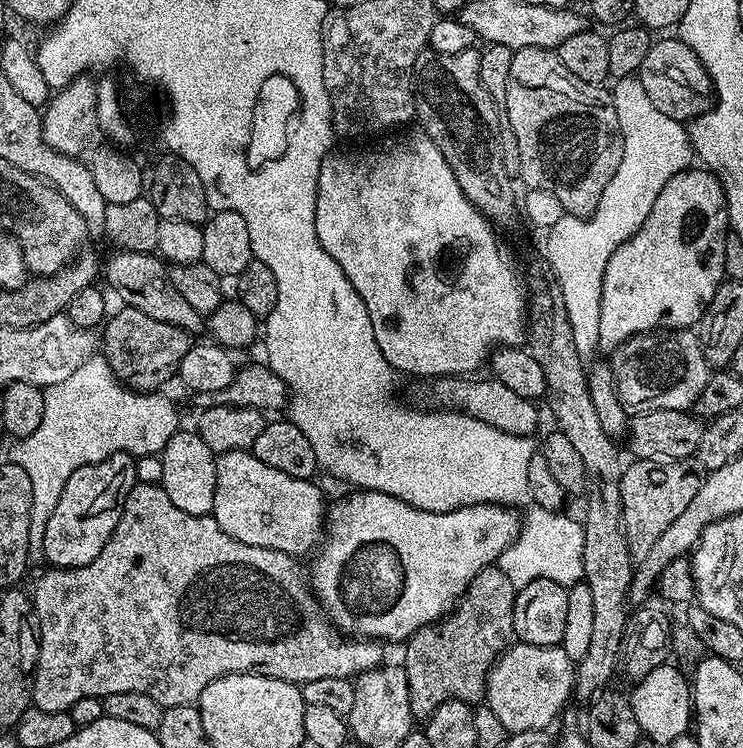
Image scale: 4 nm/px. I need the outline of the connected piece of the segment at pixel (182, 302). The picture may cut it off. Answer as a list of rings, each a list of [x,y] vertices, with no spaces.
[[[113,251],[108,261],[103,261],[102,276],[108,279],[108,284],[124,299],[123,303],[134,310],[142,310],[142,314],[150,314],[150,318],[158,318],[158,322],[170,322],[170,326],[178,326],[189,334],[204,332],[205,317],[174,290],[171,279],[166,275],[166,264],[159,255],[150,252]]]

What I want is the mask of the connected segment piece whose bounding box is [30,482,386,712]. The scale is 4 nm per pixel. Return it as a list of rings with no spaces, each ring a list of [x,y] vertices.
[[[137,482],[124,499],[124,509],[120,515],[114,534],[102,546],[102,554],[86,566],[77,568],[53,568],[39,573],[40,581],[36,589],[31,589],[32,605],[36,611],[36,623],[40,629],[40,649],[36,659],[36,671],[32,677],[32,702],[38,710],[67,712],[81,698],[105,697],[110,694],[123,694],[125,690],[145,692],[162,707],[179,704],[196,704],[202,690],[223,676],[234,676],[238,672],[251,672],[261,676],[277,676],[291,684],[302,686],[314,682],[314,678],[355,678],[385,663],[386,656],[379,643],[371,638],[345,638],[324,614],[316,593],[309,581],[296,569],[297,561],[282,550],[270,550],[266,546],[246,546],[238,538],[230,538],[222,526],[209,515],[195,516],[180,510],[170,502],[170,497],[160,484]]]

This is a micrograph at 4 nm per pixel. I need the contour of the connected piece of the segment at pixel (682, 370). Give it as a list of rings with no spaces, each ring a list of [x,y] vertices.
[[[692,330],[640,332],[611,353],[610,363],[618,398],[629,413],[654,410],[688,410],[702,394],[710,369],[700,337]]]

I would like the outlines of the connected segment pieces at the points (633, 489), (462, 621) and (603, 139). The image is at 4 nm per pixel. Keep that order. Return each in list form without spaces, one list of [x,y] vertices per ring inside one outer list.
[[[633,459],[622,474],[622,522],[626,534],[626,546],[633,561],[640,561],[650,554],[654,542],[658,542],[670,522],[690,506],[694,494],[702,490],[706,469],[699,459],[678,462],[650,462]]]
[[[499,566],[483,568],[443,620],[419,628],[406,641],[402,666],[410,686],[410,710],[417,721],[427,721],[442,702],[457,700],[476,706],[485,699],[488,675],[516,635],[514,602],[517,591],[514,582],[502,574]]]
[[[518,48],[512,53],[510,74],[506,82],[506,106],[502,112],[503,115],[510,118],[510,130],[514,130],[514,139],[518,142],[518,162],[520,163],[518,176],[519,179],[524,179],[523,187],[525,189],[550,190],[550,194],[555,194],[558,197],[558,202],[562,202],[567,215],[581,218],[592,216],[602,198],[602,190],[606,190],[606,182],[610,182],[610,178],[614,178],[614,170],[618,170],[618,162],[622,162],[624,129],[618,122],[618,110],[614,110],[611,91],[599,84],[582,82],[575,74],[570,74],[570,70],[566,70],[566,66],[562,66],[558,54],[551,48]]]

